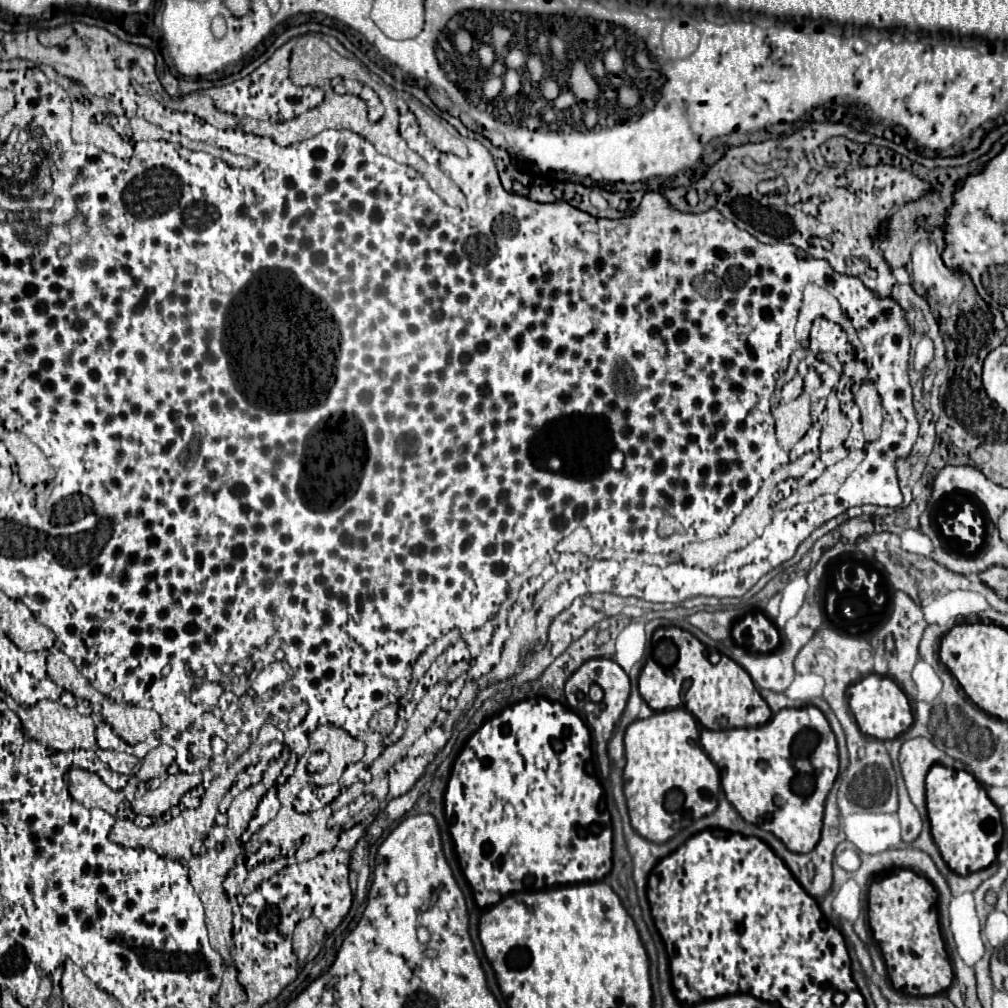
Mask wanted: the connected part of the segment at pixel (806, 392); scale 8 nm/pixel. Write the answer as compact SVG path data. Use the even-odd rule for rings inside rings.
M813 366L808 367L808 372L803 378L802 393L799 396L810 396L812 392L821 386L822 380Z

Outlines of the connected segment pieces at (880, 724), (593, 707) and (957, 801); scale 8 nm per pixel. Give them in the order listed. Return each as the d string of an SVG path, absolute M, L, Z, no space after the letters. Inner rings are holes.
M870 674L870 676L862 678L858 684L854 684L848 690L848 698L850 698L850 708L856 716L856 722L858 722L860 730L870 738L894 740L902 732L906 732L914 722L912 708L910 708L910 702L906 698L906 694L902 692L902 688L890 676Z
M594 658L586 664L582 664L566 682L566 702L568 706L582 714L588 722L588 726L594 730L594 736L596 736L596 752L598 752L598 758L608 766L608 752L606 752L606 746L608 746L608 740L614 732L614 726L618 722L618 718L622 716L624 708L626 708L626 702L628 702L628 696L630 696L630 678L628 674L610 658ZM592 686L598 686L602 690L602 700L592 700L590 696L590 688Z
M934 764L926 776L926 802L934 842L938 844L944 862L956 874L978 872L996 860L1004 836L1000 810L988 798L986 788L970 772Z

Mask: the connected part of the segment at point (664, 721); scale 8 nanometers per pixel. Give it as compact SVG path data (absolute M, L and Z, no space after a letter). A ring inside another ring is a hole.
M682 708L656 712L646 720L636 720L624 736L626 768L624 794L630 822L640 836L650 842L666 842L692 822L712 814L718 806L720 770L702 750L700 726Z

